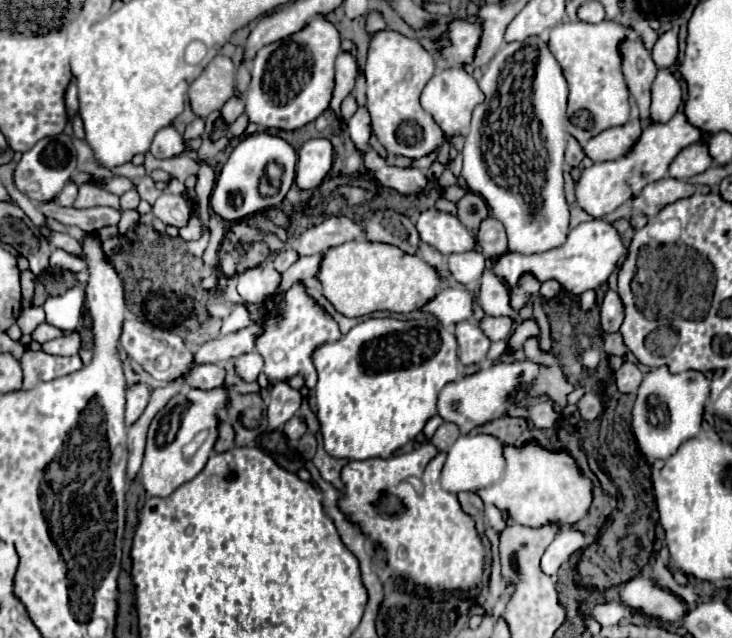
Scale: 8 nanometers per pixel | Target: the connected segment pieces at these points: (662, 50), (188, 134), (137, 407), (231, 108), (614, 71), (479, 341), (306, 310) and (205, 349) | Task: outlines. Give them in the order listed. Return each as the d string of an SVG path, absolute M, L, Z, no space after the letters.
M679 26L673 27L658 38L654 50L652 50L652 58L656 62L658 68L674 68L678 54L680 54L680 46L678 46Z
M196 118L194 122L190 122L190 124L186 126L184 138L186 138L186 140L192 140L192 138L198 138L202 132L204 132L204 120L202 120L202 118Z
M136 384L126 390L126 426L132 426L144 412L150 398L150 384Z
M232 96L224 106L222 106L222 118L232 124L240 114L244 112L244 100L238 96Z
M604 20L600 24L588 24L588 22L566 22L558 24L550 30L550 50L556 56L558 64L562 66L564 78L568 80L568 120L576 128L568 128L568 132L580 142L588 142L596 134L612 128L612 126L622 126L630 118L630 104L628 104L628 88L624 84L624 74L622 74L622 54L620 54L620 44L624 38L630 38L632 30L628 26L622 26L612 20Z
M460 322L456 324L456 338L458 338L458 358L464 366L478 364L486 358L490 340L474 322Z
M302 282L292 284L286 292L284 298L280 302L272 302L269 309L264 306L262 315L262 325L264 332L256 338L256 350L260 356L264 356L264 374L268 376L270 382L280 382L280 380L288 380L296 374L304 376L306 388L314 388L316 384L316 370L312 364L310 354L324 342L334 342L338 340L342 334L338 330L338 324L334 322L334 318L320 306L316 304L308 292L304 290Z
M252 324L240 332L234 332L228 336L218 336L218 338L202 344L194 358L198 364L208 364L208 362L216 364L220 360L236 358L240 354L254 350L254 338L258 334L260 334L260 324Z

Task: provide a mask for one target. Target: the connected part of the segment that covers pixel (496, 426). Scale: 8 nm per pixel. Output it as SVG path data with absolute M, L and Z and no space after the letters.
M506 416L502 420L490 422L488 426L482 426L478 432L486 432L486 434L494 434L496 438L500 438L504 444L514 444L524 432L526 432L528 424L524 418L512 418Z

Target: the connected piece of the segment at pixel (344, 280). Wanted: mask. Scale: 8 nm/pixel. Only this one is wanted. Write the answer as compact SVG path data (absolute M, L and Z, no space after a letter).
M352 240L326 252L318 278L322 282L324 296L334 304L340 314L348 318L366 316L376 310L420 310L436 296L436 290L442 286L442 278L438 276L436 268L428 266L416 254L406 254L396 246L368 240Z

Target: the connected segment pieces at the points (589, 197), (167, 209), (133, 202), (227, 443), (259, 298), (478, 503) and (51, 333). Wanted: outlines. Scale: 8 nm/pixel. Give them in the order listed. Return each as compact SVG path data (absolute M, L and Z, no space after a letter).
M684 112L674 114L666 124L648 124L632 148L630 154L616 162L600 162L584 168L576 182L576 202L578 206L594 218L604 218L614 212L618 206L626 202L626 186L638 194L646 184L662 180L668 174L670 162L678 156L678 152L702 138L702 130L692 126Z
M164 192L152 206L154 216L168 224L168 226L176 226L176 228L184 228L190 220L190 208L186 204L186 200L178 194L170 194Z
M128 190L120 196L120 204L122 204L122 210L130 210L130 208L136 208L140 202L140 196L136 190Z
M220 418L220 426L218 426L218 440L214 446L214 452L224 452L234 444L234 430L232 424L228 420Z
M260 264L242 272L236 278L236 290L246 304L260 304L276 294L280 286L280 272L272 264Z
M462 492L462 494L458 494L458 500L460 500L464 512L472 514L474 518L482 518L482 514L484 514L484 502L482 502L482 498L478 494Z
M44 322L35 329L35 331L31 334L31 337L33 341L45 343L47 341L61 337L62 335L63 331L49 325L47 322Z

